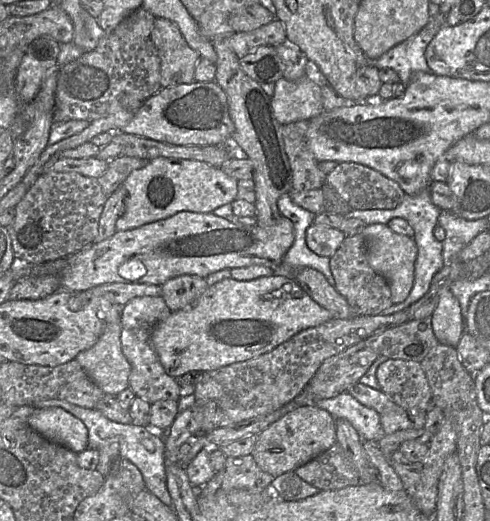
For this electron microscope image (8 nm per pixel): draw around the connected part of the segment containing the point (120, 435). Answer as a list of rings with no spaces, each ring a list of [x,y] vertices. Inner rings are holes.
[[[46,399],[34,403],[35,408],[59,407],[80,419],[88,429],[88,448],[98,449],[111,443],[118,443],[120,456],[133,463],[142,473],[146,489],[165,505],[170,505],[170,493],[166,486],[165,447],[162,439],[152,435],[147,427],[121,424],[111,421],[97,409],[89,409],[60,399]]]

